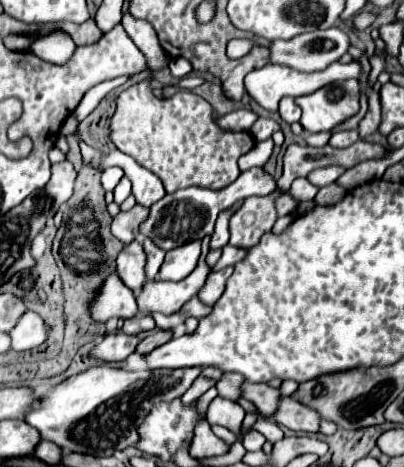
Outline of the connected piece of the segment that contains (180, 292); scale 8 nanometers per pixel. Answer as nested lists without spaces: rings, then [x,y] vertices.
[[[205,236],[201,243],[201,258],[193,274],[189,278],[183,278],[181,282],[163,282],[163,280],[151,280],[145,284],[145,290],[137,298],[139,314],[145,312],[161,312],[161,314],[175,314],[181,310],[183,304],[187,304],[193,296],[199,294],[199,290],[205,286],[205,280],[211,272],[211,268],[205,262],[205,256],[209,253],[210,236]]]

